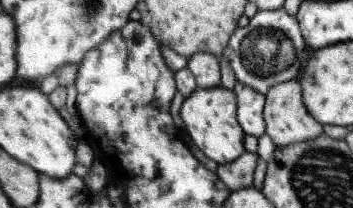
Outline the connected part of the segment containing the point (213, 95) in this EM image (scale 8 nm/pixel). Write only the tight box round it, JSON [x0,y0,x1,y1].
[178,86,245,164]

